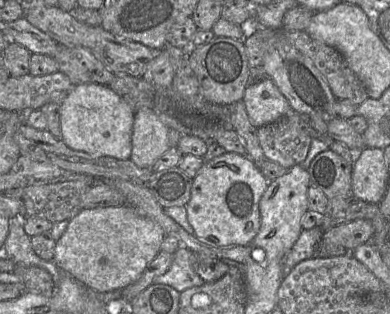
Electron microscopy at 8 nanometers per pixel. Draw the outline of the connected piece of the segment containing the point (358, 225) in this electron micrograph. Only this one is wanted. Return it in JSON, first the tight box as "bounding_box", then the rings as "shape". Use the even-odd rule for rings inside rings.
{"bounding_box":[321,219,374,250],"shape":[[[356,219],[325,231],[321,241],[354,250],[358,245],[370,241],[374,232],[372,221]]]}

